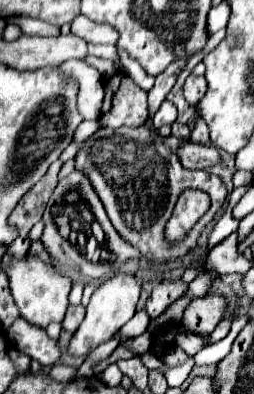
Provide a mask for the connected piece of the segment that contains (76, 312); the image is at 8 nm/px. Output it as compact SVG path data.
M69 305L69 309L67 309L67 315L65 315L65 319L63 319L63 329L65 331L69 331L69 333L75 333L77 331L77 327L81 325L81 321L83 321L83 317L85 317L85 307L83 305Z

